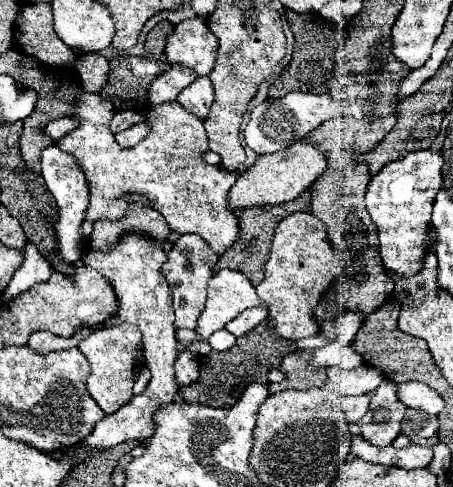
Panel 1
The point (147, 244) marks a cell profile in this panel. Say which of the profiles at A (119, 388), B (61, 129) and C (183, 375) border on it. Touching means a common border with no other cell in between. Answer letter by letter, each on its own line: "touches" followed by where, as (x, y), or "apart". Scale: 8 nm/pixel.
A: touches (140, 338)
B: apart
C: touches (174, 371)

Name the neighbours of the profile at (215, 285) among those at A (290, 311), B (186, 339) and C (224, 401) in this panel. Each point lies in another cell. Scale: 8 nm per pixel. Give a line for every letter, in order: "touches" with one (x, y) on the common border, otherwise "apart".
A: touches (259, 297)
B: touches (196, 340)
C: touches (204, 354)

